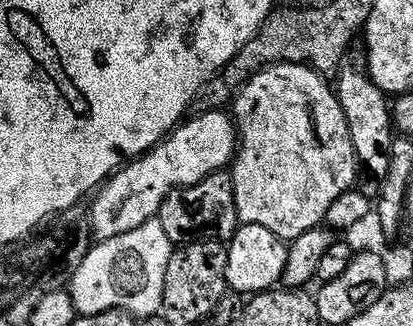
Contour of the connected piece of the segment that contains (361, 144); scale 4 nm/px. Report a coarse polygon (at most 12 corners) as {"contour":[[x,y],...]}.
{"contour":[[343,66],[336,94],[356,190],[380,193],[392,107],[365,70]]}

